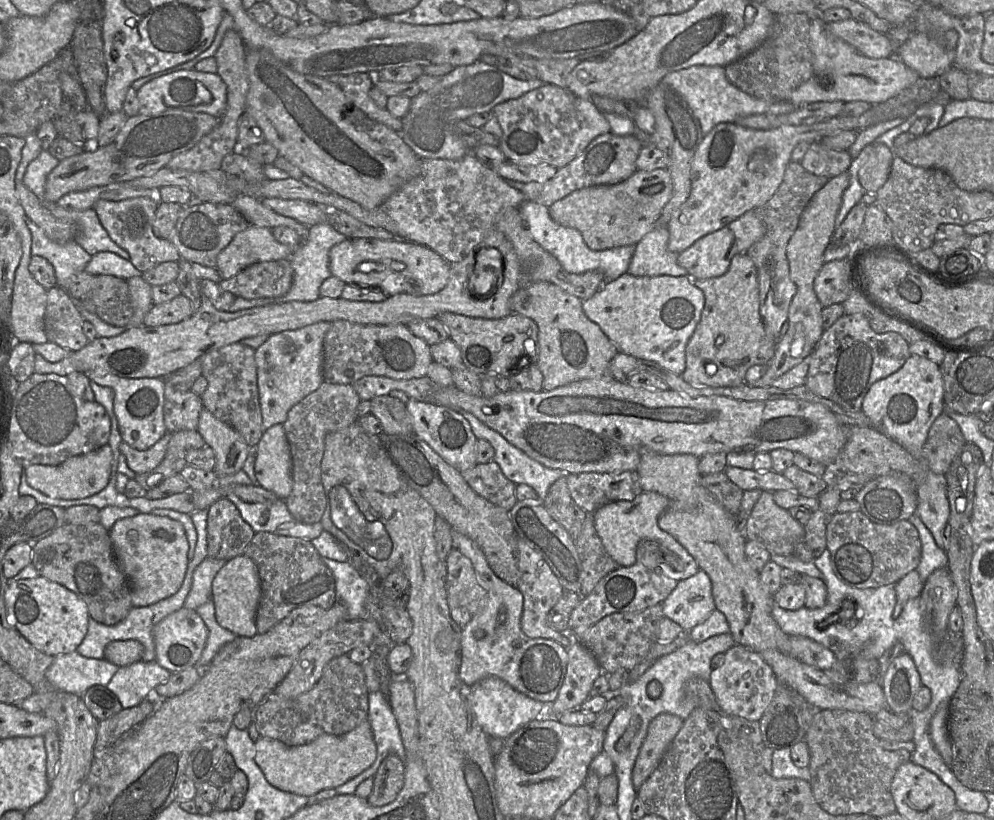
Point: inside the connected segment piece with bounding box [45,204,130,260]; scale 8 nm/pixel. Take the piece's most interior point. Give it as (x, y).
(90, 234)

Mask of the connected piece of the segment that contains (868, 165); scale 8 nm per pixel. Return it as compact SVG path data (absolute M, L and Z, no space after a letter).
M873 144L867 161L858 171L858 180L866 193L876 193L890 173L894 150L884 144Z

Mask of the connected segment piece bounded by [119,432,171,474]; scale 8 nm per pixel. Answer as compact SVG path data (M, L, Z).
M167 432L158 442L147 450L139 451L126 442L119 446L121 454L126 458L128 467L136 474L147 473L155 469L164 459L171 433Z

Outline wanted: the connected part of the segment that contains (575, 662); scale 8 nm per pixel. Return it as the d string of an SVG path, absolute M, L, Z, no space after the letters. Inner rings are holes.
M580 641L567 648L568 664L563 684L556 699L546 703L538 719L558 719L564 713L579 709L590 697L594 681L603 673L595 656Z

